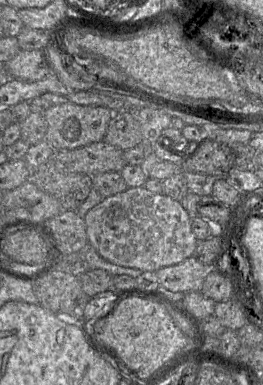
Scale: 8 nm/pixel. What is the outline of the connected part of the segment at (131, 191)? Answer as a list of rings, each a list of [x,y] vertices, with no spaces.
[[[129,187],[125,191],[104,198],[84,217],[88,243],[106,261],[122,267],[153,271],[176,265],[194,255],[198,240],[191,227],[191,217],[179,201],[164,194],[154,194],[142,187]]]

